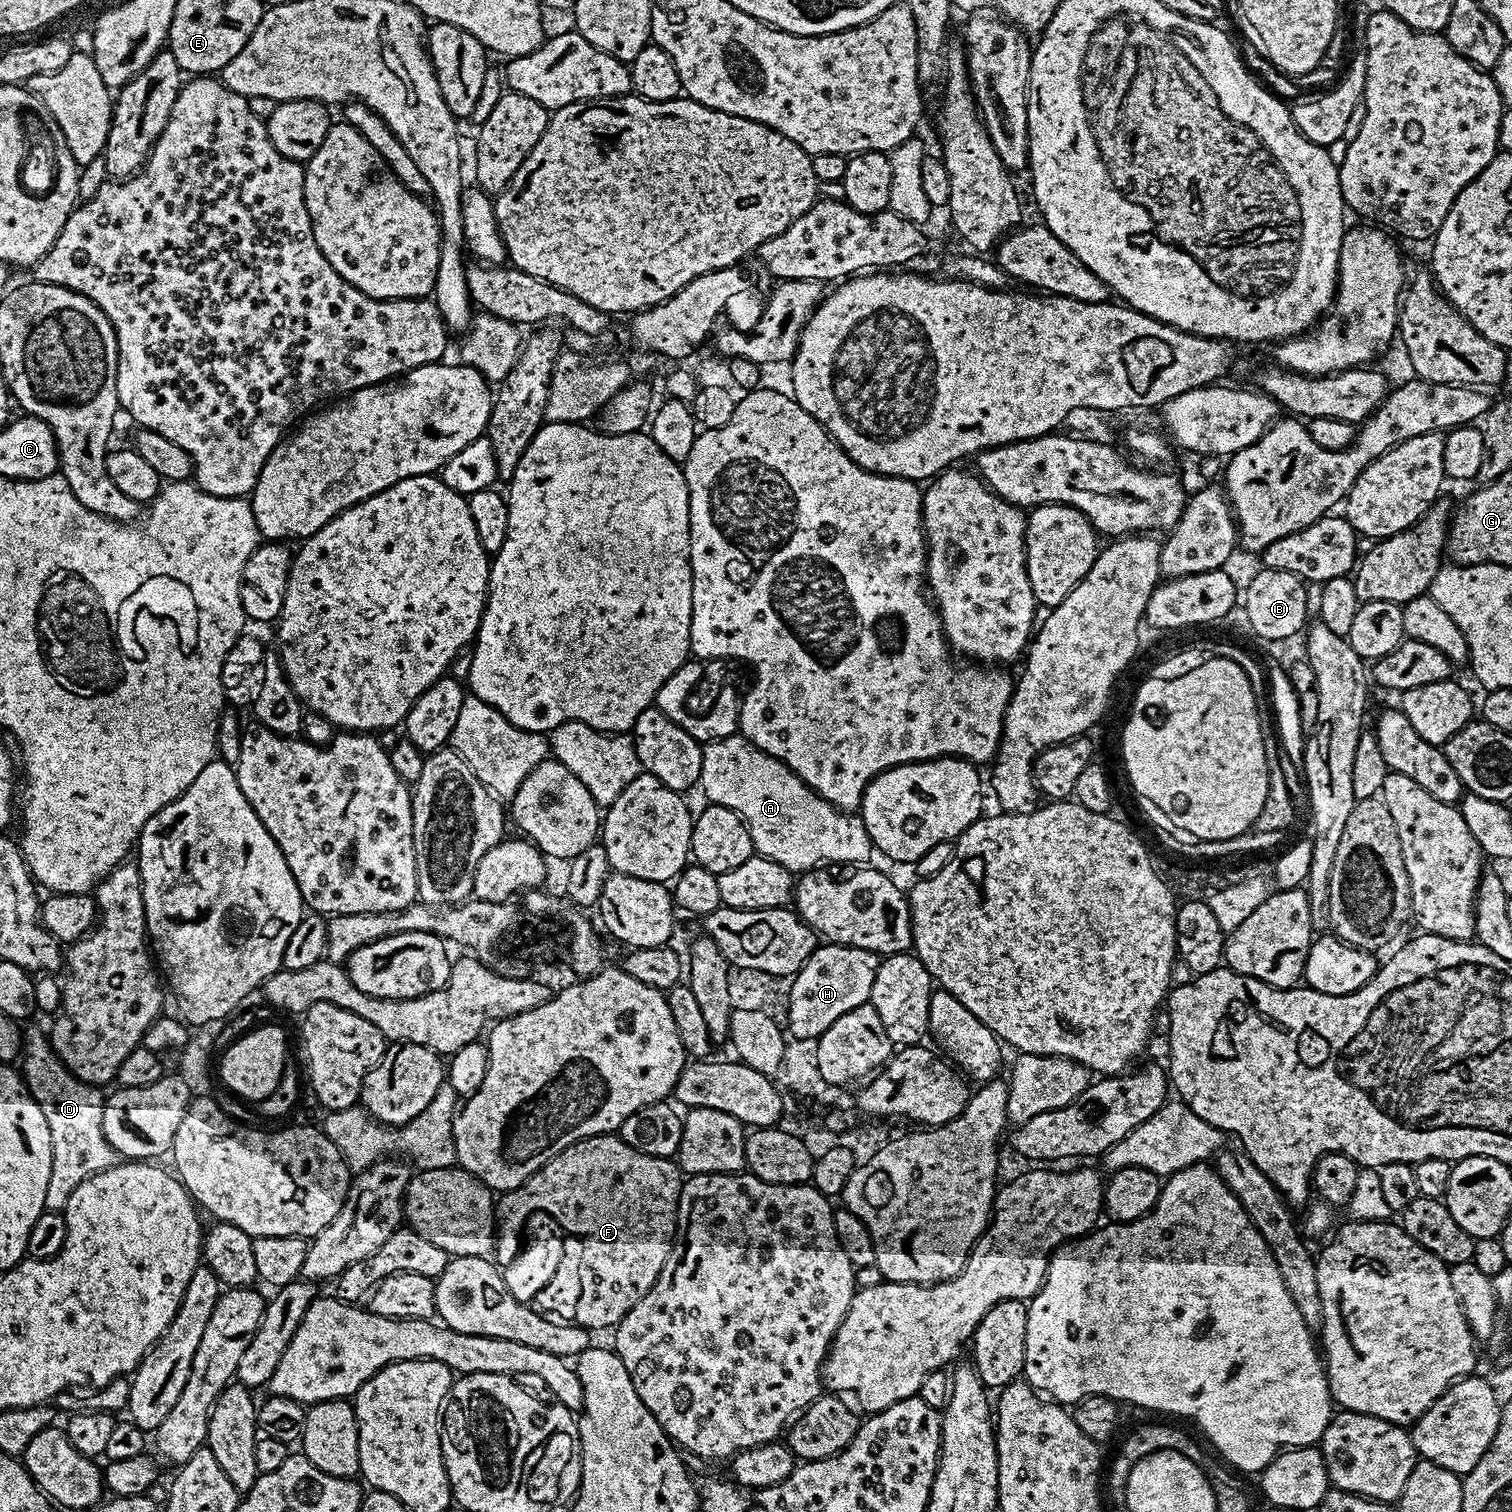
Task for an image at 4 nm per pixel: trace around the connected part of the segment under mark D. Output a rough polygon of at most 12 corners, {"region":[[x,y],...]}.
{"region":[[40,1080],[52,1165],[45,1209],[65,1211],[86,1178],[118,1163],[105,1093]]}

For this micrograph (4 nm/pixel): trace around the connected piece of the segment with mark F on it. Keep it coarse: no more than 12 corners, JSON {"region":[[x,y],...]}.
{"region":[[619,1135],[499,1197],[494,1260],[581,1328],[651,1290],[682,1172]]}

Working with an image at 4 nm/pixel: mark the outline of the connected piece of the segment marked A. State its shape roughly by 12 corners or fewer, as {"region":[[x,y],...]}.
{"region":[[737,734],[703,745],[708,804],[793,874],[864,866],[859,815]]}

